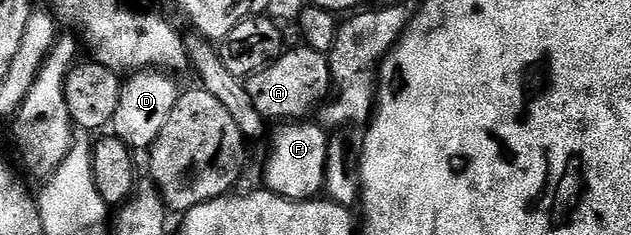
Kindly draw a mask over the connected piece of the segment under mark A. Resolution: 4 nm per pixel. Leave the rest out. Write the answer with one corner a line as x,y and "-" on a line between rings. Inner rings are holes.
305,46
286,48
267,68
245,77
244,83
248,98
252,100
252,106
260,110
263,120
302,122
309,117
306,115
310,111
311,115
329,97
332,91
330,61
327,53
318,52
315,48

